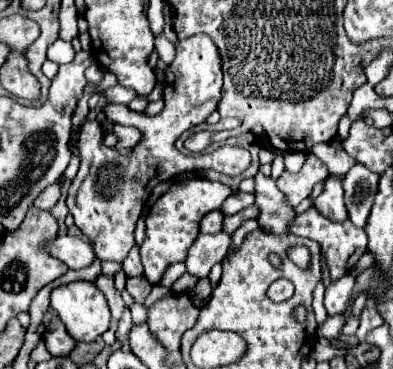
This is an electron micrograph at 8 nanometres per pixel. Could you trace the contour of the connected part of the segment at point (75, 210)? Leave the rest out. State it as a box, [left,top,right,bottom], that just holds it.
[67,34,251,260]

